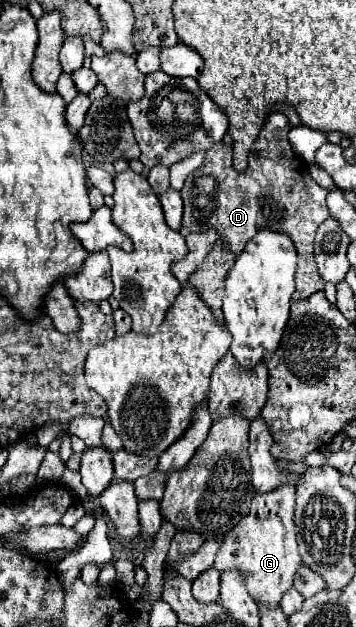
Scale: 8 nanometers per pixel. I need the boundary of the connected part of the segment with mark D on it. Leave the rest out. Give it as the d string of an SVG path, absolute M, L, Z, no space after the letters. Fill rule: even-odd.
M274 112L268 116L268 122L260 130L248 158L246 172L236 172L232 168L232 148L224 142L214 144L204 158L204 164L192 172L192 176L186 178L186 184L182 188L182 200L184 200L184 218L180 234L192 234L192 232L204 232L204 228L214 228L220 238L228 244L228 250L238 256L240 250L244 250L246 242L256 236L260 228L274 230L288 234L290 240L296 246L298 252L298 270L295 274L296 289L292 294L292 300L304 300L310 294L324 290L324 280L318 274L316 262L314 262L314 234L318 226L330 216L326 206L326 194L328 190L318 186L306 170L306 164L300 164L296 154L290 154L292 146L288 142L288 118L282 112ZM200 180L208 180L202 188ZM298 200L304 202L304 208L298 208Z

